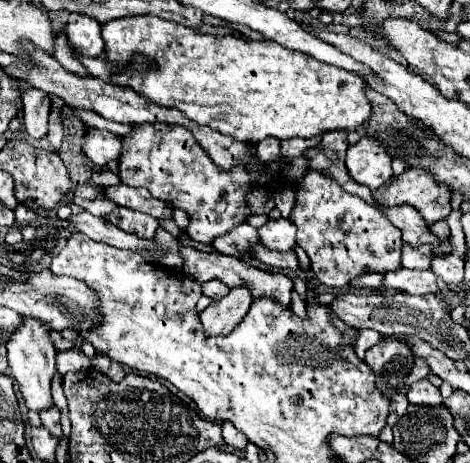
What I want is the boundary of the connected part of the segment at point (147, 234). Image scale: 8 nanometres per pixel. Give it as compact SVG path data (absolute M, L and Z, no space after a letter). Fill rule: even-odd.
M117 207L109 215L105 215L105 221L127 233L133 233L141 239L153 239L153 233L157 231L157 221L153 221L153 217L149 217L145 213L137 213L133 209Z

